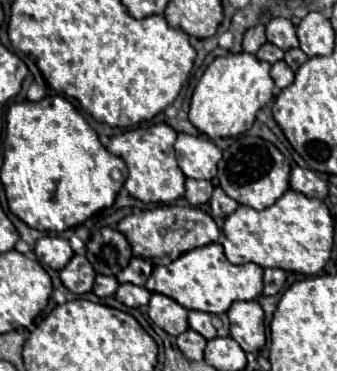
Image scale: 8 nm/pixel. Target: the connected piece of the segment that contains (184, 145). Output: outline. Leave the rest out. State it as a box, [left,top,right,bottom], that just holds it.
[175,134,221,180]

